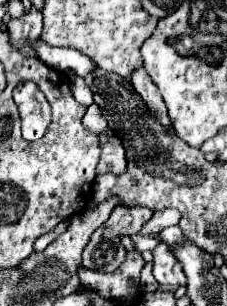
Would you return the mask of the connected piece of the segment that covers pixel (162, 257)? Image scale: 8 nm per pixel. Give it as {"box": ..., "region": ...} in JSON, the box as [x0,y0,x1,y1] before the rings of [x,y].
{"box":[152,242,186,286],"region":[[[160,242],[152,251],[154,262],[154,278],[166,286],[186,286],[186,276],[182,272],[180,262],[172,256],[169,247]]]}

